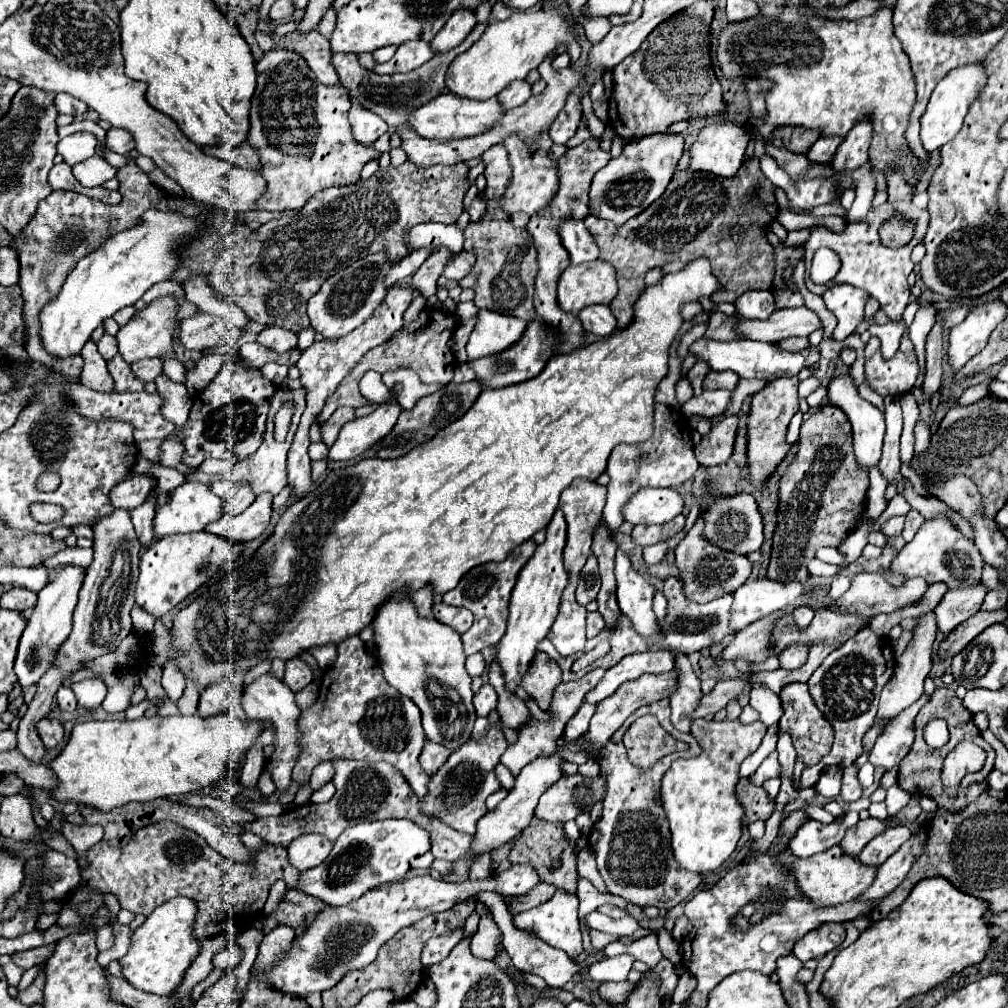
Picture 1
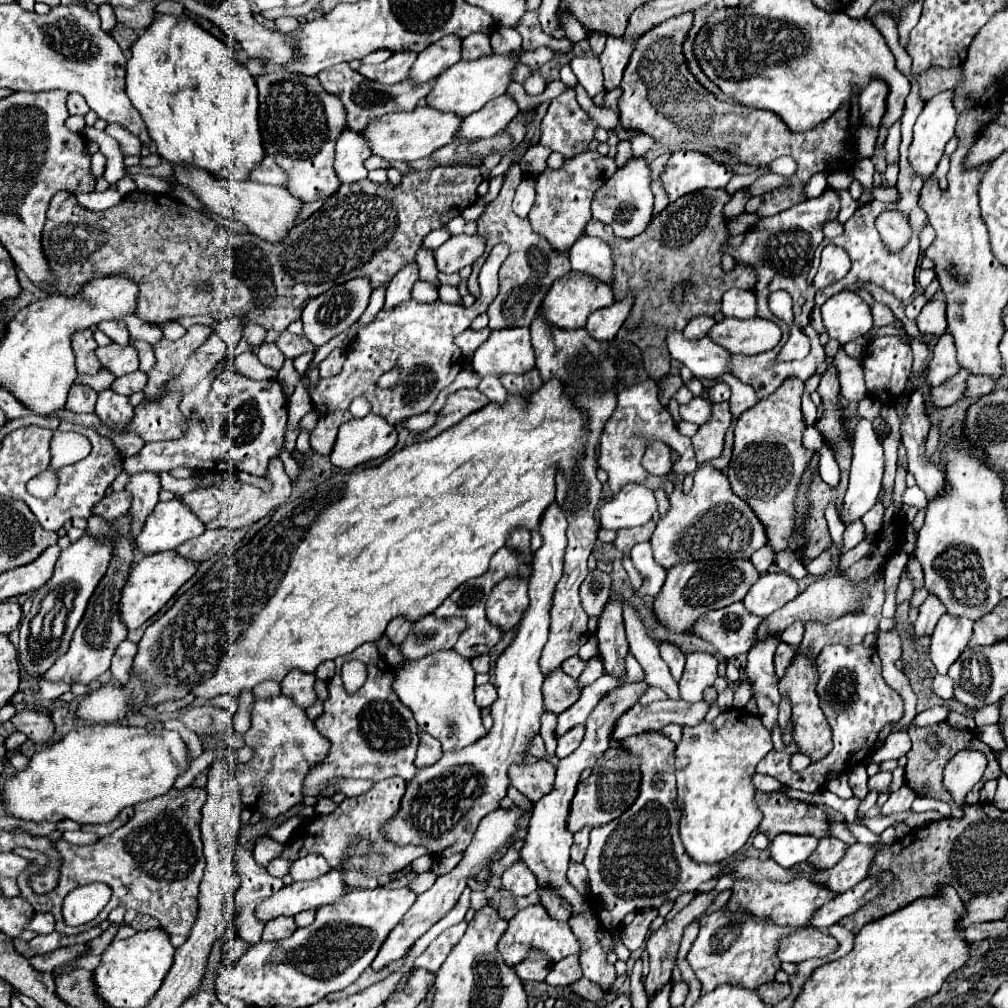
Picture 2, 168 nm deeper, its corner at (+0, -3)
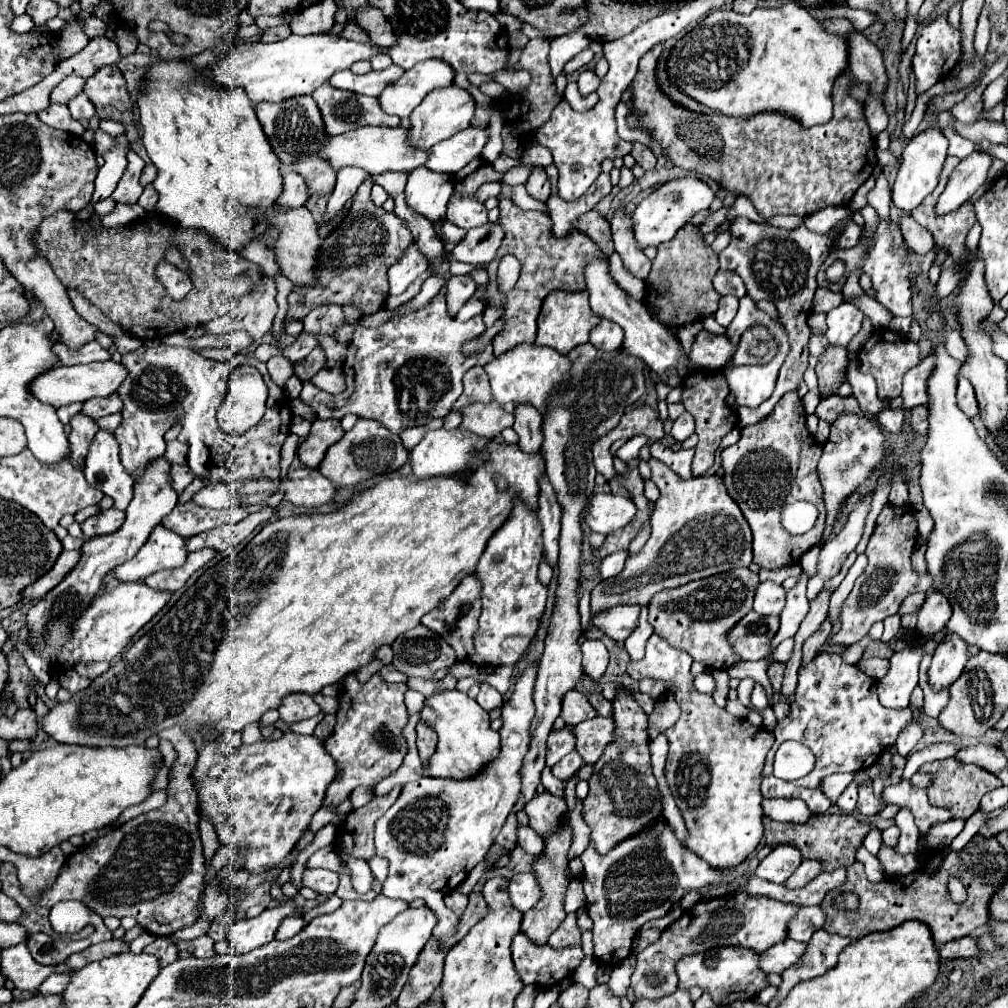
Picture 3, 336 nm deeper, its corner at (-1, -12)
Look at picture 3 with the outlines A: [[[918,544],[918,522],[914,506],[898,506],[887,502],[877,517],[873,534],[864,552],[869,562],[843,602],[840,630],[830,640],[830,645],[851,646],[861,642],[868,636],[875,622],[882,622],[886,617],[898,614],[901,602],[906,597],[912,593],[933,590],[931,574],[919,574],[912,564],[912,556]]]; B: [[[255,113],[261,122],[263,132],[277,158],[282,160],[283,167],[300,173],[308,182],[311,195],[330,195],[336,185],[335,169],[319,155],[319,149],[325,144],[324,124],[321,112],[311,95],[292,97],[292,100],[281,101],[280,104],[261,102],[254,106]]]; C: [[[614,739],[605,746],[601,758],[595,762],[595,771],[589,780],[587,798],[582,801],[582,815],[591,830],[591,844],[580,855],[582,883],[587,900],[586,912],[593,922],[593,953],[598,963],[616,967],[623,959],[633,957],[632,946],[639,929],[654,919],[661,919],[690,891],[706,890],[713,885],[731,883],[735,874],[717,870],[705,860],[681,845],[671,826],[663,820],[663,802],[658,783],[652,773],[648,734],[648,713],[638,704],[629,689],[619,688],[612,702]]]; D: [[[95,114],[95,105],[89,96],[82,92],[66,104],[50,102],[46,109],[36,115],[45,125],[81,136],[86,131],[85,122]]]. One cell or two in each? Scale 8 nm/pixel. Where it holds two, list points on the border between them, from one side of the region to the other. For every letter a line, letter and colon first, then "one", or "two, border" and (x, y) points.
A: one
B: one
C: two, border (662, 819), (658, 819), (643, 831), (616, 844), (606, 853), (601, 854), (591, 843)
D: two, border (66, 103), (70, 114), (76, 120), (84, 123)

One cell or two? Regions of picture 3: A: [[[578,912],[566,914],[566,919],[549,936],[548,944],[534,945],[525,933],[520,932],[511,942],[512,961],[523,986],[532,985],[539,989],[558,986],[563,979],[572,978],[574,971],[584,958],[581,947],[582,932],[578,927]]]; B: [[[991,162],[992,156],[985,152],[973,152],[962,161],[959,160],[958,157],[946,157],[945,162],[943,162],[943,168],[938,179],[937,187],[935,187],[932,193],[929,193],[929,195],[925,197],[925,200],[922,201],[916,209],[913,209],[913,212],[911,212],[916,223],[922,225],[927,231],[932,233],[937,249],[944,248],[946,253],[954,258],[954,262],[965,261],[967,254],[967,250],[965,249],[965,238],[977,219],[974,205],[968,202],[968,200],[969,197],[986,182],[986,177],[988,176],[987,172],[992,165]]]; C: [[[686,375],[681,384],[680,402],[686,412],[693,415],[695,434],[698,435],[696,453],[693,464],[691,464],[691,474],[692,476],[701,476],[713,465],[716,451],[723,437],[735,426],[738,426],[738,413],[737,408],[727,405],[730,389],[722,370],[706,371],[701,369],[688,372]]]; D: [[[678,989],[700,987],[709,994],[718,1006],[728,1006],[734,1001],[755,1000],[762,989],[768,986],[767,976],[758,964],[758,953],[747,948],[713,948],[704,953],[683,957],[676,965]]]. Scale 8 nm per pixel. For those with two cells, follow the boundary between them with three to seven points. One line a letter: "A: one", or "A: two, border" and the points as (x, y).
A: two, border (547, 944), (551, 944), (559, 949), (566, 946), (580, 946)
B: two, border (959, 160), (936, 200), (934, 211), (938, 215), (943, 215), (967, 202)
C: one
D: one

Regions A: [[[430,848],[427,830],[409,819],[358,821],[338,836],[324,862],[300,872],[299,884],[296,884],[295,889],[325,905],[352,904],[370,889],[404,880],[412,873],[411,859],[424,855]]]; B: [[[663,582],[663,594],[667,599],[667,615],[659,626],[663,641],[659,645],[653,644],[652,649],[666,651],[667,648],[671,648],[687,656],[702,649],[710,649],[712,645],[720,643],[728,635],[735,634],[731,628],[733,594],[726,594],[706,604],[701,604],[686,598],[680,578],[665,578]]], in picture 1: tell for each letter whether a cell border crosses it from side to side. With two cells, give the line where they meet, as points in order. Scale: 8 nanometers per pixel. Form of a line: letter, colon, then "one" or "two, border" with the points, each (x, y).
A: one
B: one

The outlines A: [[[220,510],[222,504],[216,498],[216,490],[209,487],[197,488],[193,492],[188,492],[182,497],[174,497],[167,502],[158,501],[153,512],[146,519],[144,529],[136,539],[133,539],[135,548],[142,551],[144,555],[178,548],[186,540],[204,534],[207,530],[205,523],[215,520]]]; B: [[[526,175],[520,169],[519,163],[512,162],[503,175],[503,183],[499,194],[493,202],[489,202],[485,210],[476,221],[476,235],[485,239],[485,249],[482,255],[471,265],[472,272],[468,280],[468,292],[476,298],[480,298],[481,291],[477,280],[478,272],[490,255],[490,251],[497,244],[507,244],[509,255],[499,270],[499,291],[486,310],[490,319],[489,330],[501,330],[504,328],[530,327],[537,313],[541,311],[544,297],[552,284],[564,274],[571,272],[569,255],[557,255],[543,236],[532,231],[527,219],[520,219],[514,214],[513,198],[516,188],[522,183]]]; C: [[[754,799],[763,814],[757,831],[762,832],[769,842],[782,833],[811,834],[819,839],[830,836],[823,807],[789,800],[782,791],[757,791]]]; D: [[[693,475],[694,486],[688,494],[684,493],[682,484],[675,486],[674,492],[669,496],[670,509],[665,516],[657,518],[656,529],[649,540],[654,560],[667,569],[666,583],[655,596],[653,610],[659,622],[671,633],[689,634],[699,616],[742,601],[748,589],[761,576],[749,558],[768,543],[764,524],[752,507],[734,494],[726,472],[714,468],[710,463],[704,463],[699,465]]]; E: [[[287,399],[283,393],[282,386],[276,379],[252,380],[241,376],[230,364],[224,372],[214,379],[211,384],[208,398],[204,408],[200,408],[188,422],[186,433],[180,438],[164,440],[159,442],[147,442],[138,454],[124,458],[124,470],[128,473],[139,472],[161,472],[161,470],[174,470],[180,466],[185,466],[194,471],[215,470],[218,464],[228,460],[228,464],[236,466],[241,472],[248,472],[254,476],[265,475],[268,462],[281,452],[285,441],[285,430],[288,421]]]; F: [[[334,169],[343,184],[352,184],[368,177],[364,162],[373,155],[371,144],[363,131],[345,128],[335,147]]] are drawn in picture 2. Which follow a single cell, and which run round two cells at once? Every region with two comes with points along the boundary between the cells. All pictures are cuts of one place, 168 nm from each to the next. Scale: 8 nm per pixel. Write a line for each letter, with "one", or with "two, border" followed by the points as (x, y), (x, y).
A: two, border (181, 497), (192, 510), (205, 522)
B: one
C: one
D: two, border (748, 559), (712, 558), (685, 560), (667, 569)
E: one
F: one

